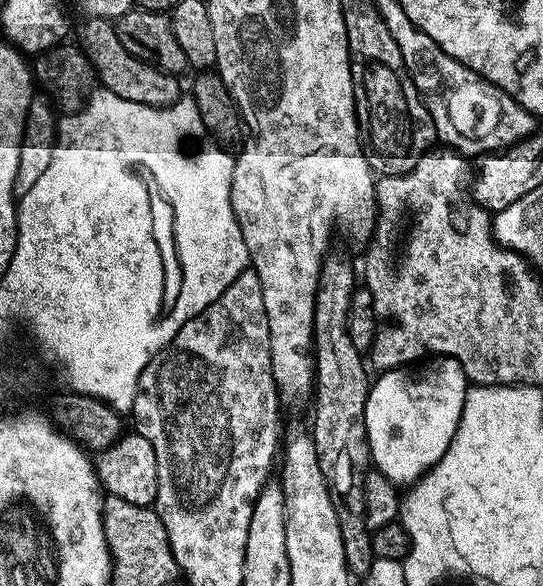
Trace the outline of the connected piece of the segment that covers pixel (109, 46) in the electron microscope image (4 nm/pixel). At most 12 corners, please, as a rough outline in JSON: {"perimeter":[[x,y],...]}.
{"perimeter":[[88,18],[84,54],[99,85],[175,106],[181,79],[129,54],[106,18]]}

